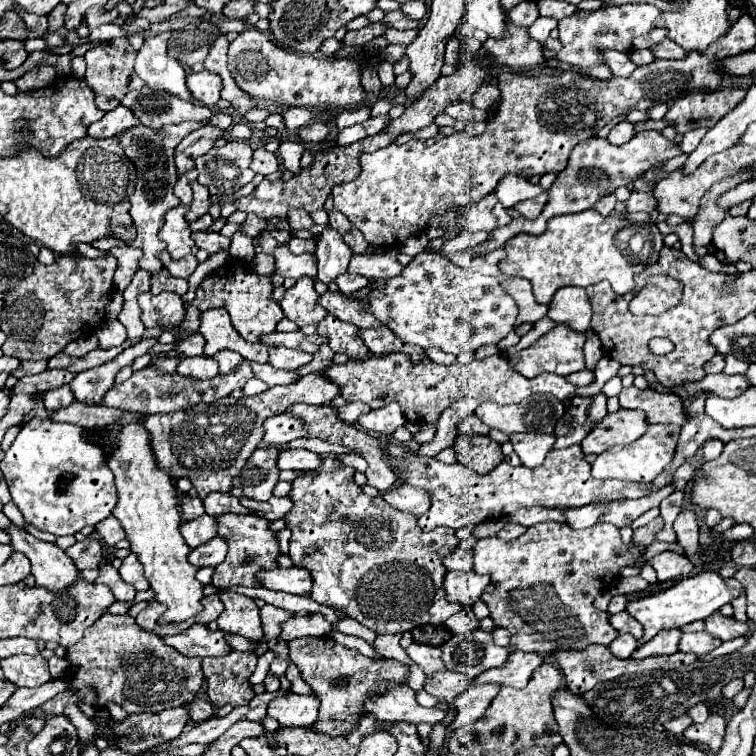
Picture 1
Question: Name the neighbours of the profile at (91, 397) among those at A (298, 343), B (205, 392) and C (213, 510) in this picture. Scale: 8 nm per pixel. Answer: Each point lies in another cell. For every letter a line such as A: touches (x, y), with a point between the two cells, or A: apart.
A: apart
B: touches (104, 393)
C: apart

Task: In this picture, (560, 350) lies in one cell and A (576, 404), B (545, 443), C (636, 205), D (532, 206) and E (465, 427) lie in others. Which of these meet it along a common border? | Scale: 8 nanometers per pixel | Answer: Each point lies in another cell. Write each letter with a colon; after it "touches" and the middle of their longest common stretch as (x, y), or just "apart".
A: apart
B: apart
C: apart
D: apart
E: apart

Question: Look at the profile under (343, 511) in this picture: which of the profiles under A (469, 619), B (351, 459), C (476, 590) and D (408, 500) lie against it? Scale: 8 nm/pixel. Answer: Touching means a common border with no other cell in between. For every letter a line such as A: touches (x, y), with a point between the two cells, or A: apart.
A: touches (452, 615)
B: touches (344, 464)
C: touches (445, 593)
D: touches (400, 510)

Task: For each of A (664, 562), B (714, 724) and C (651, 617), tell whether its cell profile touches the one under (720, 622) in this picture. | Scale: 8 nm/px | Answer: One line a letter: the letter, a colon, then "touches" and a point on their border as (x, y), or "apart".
A: apart
B: apart
C: touches (710, 614)

